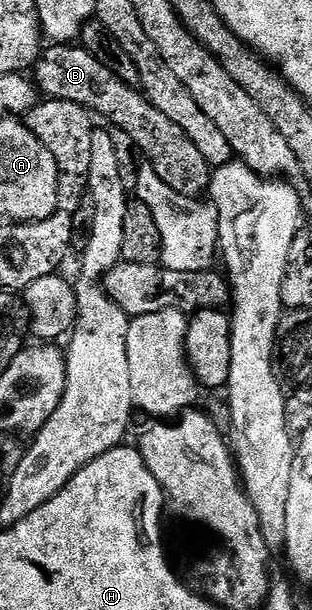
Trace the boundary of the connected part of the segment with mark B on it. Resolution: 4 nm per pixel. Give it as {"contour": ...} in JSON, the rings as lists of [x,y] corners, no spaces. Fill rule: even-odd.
{"contour":[[[76,43],[49,44],[36,60],[34,80],[45,98],[78,103],[93,114],[101,113],[109,121],[109,126],[130,135],[143,160],[166,184],[174,187],[174,191],[195,198],[209,192],[213,166],[198,152],[198,147],[186,139],[186,131],[182,131],[178,123],[170,123],[170,119],[151,105],[137,86],[126,84],[97,54]]]}

